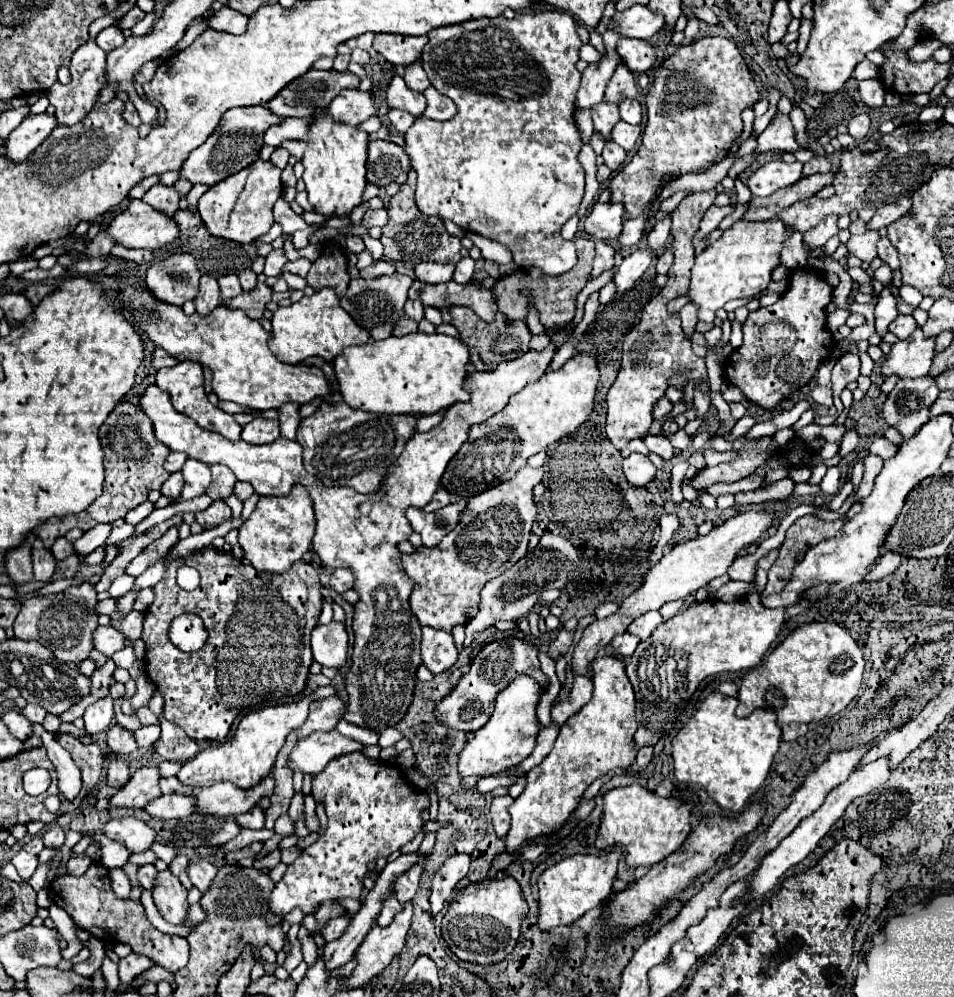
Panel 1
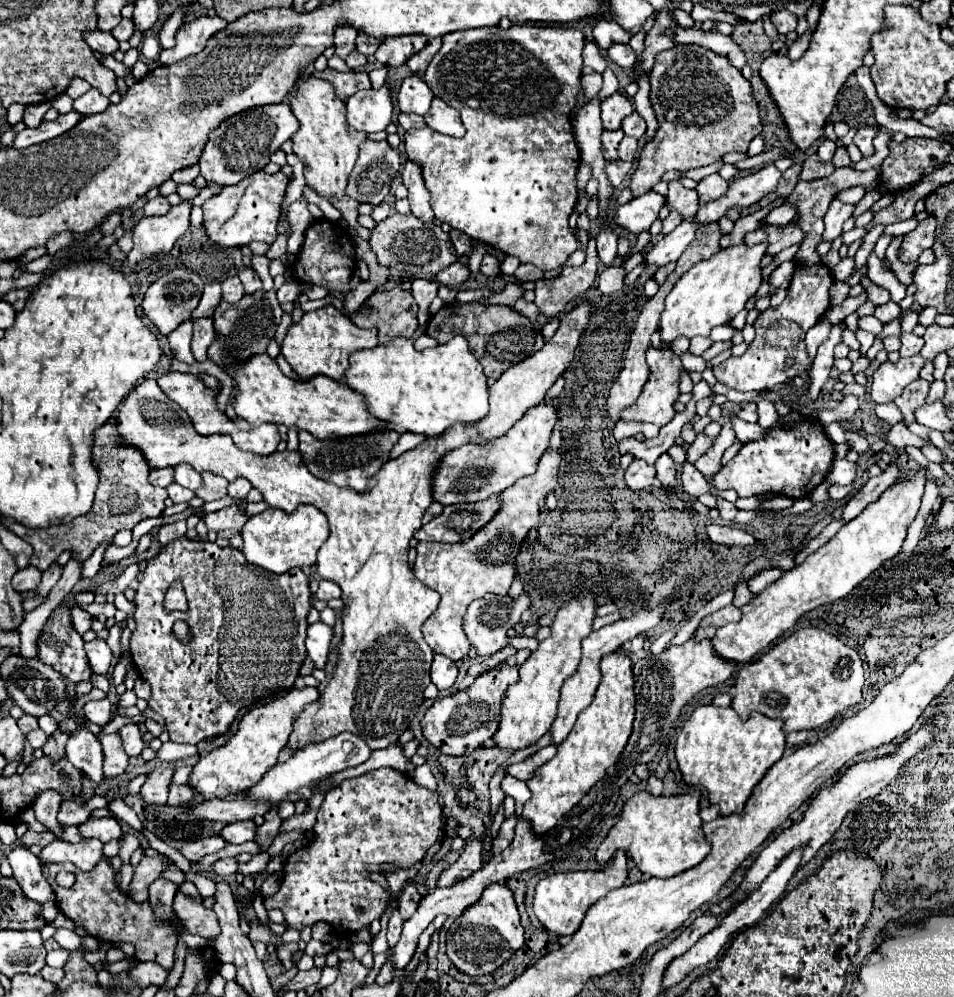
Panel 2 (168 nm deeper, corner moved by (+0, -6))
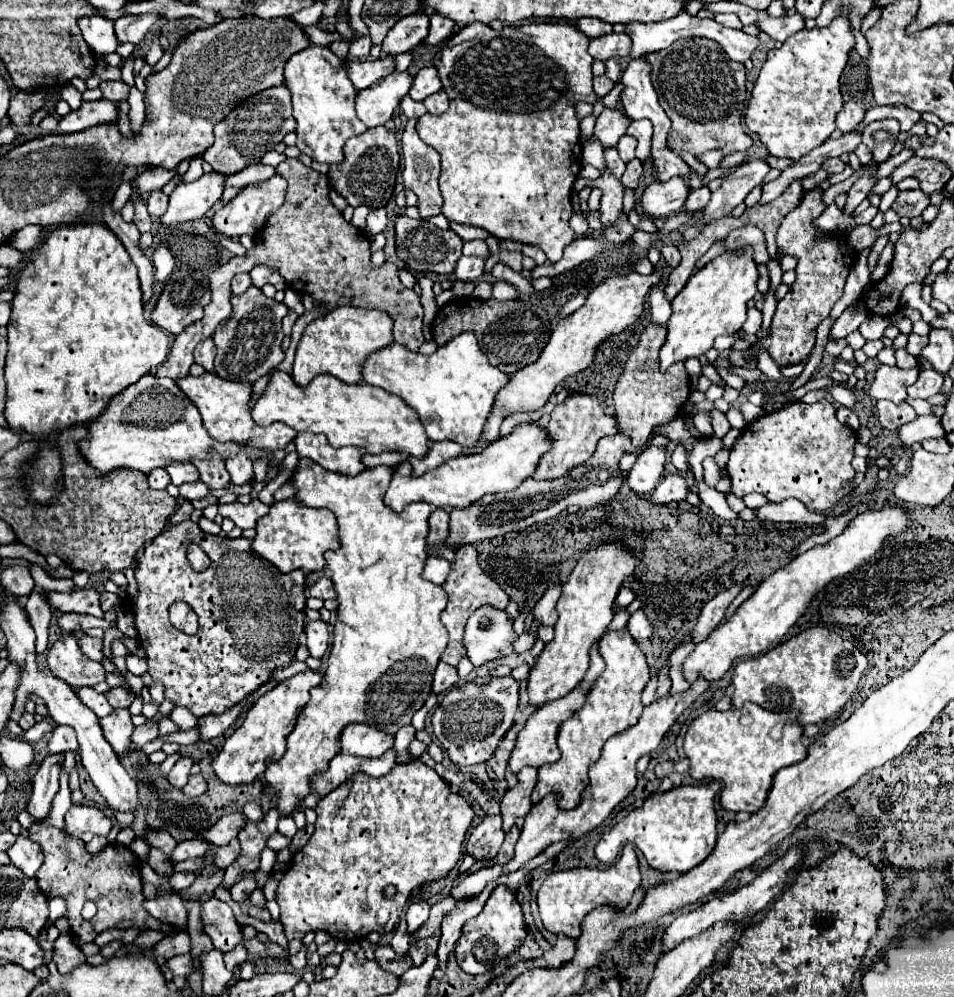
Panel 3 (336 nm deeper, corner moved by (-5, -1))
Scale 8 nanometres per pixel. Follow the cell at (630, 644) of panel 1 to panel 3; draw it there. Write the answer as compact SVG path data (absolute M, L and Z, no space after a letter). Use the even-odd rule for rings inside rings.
M636 611L628 621L628 631L636 639L636 643L642 643L642 641L650 639L652 625L650 625L650 621L646 619L646 615L642 611Z

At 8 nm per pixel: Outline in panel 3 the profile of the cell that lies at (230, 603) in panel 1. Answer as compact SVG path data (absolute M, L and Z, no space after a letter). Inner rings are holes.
M184 521L180 525L174 525L174 527L168 527L164 529L156 539L152 539L150 545L146 545L146 549L140 553L138 557L138 567L136 567L136 579L138 579L138 589L140 589L140 599L134 603L134 619L136 619L136 629L138 629L138 635L142 637L142 647L146 651L146 661L148 661L148 673L154 681L160 681L164 685L164 697L168 701L172 701L176 707L186 707L194 717L204 717L204 715L222 715L226 713L228 709L232 709L234 705L238 705L240 701L244 701L248 695L252 695L256 689L260 689L264 683L270 681L274 669L278 667L288 667L292 661L294 661L294 655L296 655L296 649L298 649L298 641L300 641L300 635L304 633L304 609L306 609L306 597L304 597L304 573L300 569L296 571L290 571L290 573L280 573L276 567L272 567L266 559L262 559L258 553L252 551L252 545L246 537L238 537L238 539L228 539L228 537L220 537L220 535L208 535L204 533L194 521ZM190 543L196 543L200 545L200 549L210 557L210 567L202 573L196 573L188 559L186 559L186 553L188 553L188 547ZM174 601L186 601L198 615L198 633L196 635L184 635L182 631L174 629L172 623L168 621L168 607L174 603Z

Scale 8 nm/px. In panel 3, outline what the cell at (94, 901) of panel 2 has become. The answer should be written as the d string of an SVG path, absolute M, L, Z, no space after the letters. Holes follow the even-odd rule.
M32 827L30 839L40 843L44 853L44 863L36 873L38 887L46 897L64 897L68 901L68 909L64 917L70 921L70 929L82 943L94 941L98 933L104 929L154 929L164 933L164 937L174 937L174 925L166 925L154 919L144 909L144 895L142 895L142 879L140 879L140 859L124 845L112 843L106 845L104 851L96 857L84 851L84 843L80 839L72 839L72 835L64 835L62 829L56 827ZM86 901L94 901L98 913L92 921L82 919L82 907Z

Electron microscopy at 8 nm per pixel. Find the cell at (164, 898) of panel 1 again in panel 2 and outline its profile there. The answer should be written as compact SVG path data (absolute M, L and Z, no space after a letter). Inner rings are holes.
M185 882L183 886L179 886L179 892L173 900L173 910L183 920L187 932L199 934L207 940L213 940L219 936L221 932L219 920L213 910L203 906L203 898L195 888L195 884Z

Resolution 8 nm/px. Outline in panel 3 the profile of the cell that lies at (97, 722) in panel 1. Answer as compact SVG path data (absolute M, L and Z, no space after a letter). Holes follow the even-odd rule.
M82 687L82 689L78 689L78 695L80 695L82 703L88 705L88 707L96 713L96 717L100 717L100 719L106 717L106 715L110 715L110 713L114 711L114 707L108 703L108 699L106 699L104 695L92 691L90 687Z

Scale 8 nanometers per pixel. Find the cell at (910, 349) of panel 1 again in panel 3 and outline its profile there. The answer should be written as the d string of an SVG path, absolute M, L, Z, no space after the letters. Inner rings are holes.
M880 365L876 371L876 379L868 389L868 395L872 399L888 399L892 403L902 403L906 399L906 387L918 379L918 373L918 367L900 369L896 365Z

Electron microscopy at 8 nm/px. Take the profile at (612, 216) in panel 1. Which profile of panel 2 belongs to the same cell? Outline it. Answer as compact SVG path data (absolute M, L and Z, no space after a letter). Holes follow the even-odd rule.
M645 192L637 198L633 198L627 204L621 204L617 208L615 224L625 228L631 234L639 234L643 230L649 230L649 226L657 220L659 210L667 204L663 194L657 192Z

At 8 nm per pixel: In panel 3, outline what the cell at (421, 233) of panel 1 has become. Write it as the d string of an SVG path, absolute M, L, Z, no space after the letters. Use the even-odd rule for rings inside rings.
M406 215L396 217L396 253L414 271L432 271L450 275L456 267L456 261L462 257L462 245L464 241L452 229L448 231L438 229L426 219L410 219Z

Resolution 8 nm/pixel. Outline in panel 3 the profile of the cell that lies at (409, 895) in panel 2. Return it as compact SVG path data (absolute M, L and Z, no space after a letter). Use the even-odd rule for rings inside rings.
M416 897L416 899L410 903L410 907L408 907L408 911L406 911L406 921L408 921L408 931L410 931L410 933L418 931L418 929L426 923L428 911L430 911L430 905L428 905L428 901L422 899L422 897Z

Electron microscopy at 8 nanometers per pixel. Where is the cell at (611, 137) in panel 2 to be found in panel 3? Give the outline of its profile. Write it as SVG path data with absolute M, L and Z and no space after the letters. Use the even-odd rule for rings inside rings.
M606 147L604 157L606 157L606 163L608 163L608 167L612 169L612 173L614 173L616 177L622 177L622 173L624 173L624 169L626 169L626 163L620 159L616 147Z

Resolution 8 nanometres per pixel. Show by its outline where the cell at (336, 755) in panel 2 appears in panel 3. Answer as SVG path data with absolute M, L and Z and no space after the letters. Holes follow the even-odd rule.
M352 723L344 727L338 737L338 747L342 755L356 755L356 757L380 757L388 749L392 749L394 737L376 731L364 723Z

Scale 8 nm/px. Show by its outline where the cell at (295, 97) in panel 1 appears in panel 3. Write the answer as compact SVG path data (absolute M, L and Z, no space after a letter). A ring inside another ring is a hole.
M382 57L382 59L350 59L344 63L350 81L354 83L354 89L366 89L380 81L382 77L390 75L394 71L394 57Z

